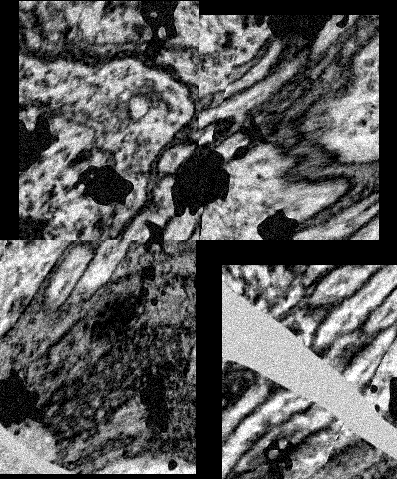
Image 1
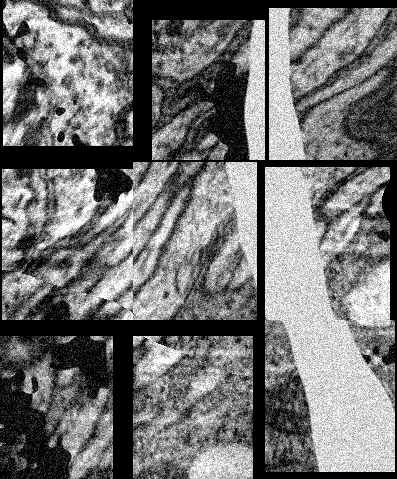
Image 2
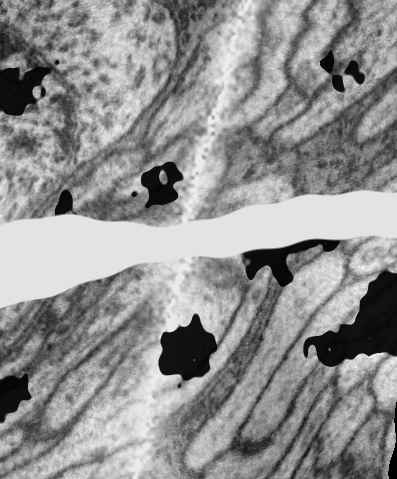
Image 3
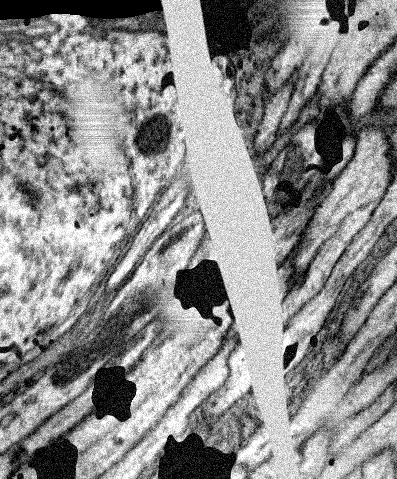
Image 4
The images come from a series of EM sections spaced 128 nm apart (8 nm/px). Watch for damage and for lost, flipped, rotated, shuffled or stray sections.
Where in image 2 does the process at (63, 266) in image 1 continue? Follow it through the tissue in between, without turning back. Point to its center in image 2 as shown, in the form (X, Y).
(219, 274)

